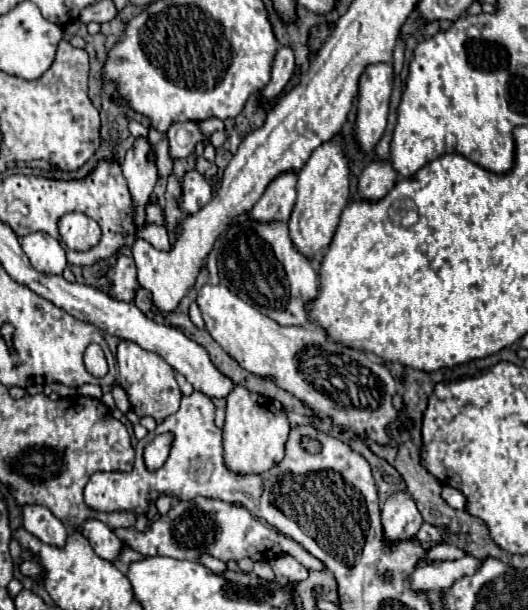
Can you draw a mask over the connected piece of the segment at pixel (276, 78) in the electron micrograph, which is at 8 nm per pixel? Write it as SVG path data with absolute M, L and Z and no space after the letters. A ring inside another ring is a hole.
M280 46L280 50L276 52L276 58L274 58L274 64L272 64L272 78L266 84L266 88L262 90L262 96L270 104L274 104L276 96L282 92L286 82L292 78L294 68L296 68L296 62L294 62L292 46Z

